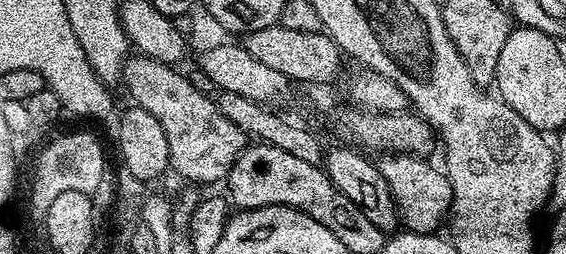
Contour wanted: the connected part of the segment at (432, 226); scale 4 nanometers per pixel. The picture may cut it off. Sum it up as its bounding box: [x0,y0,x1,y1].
[377,154,453,234]

